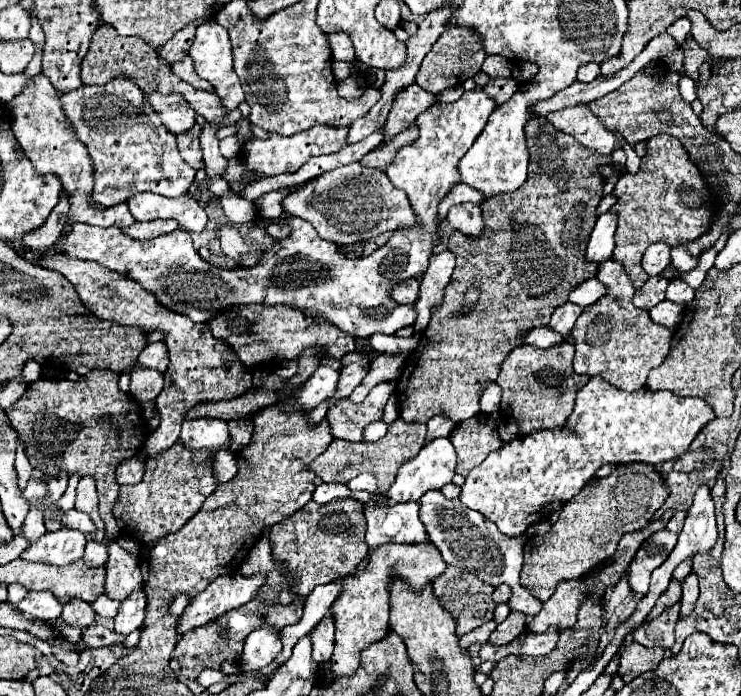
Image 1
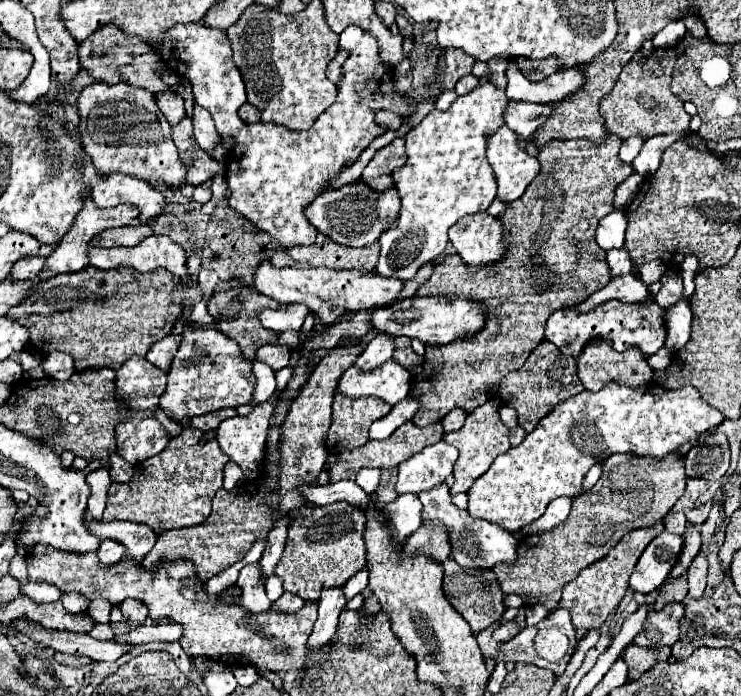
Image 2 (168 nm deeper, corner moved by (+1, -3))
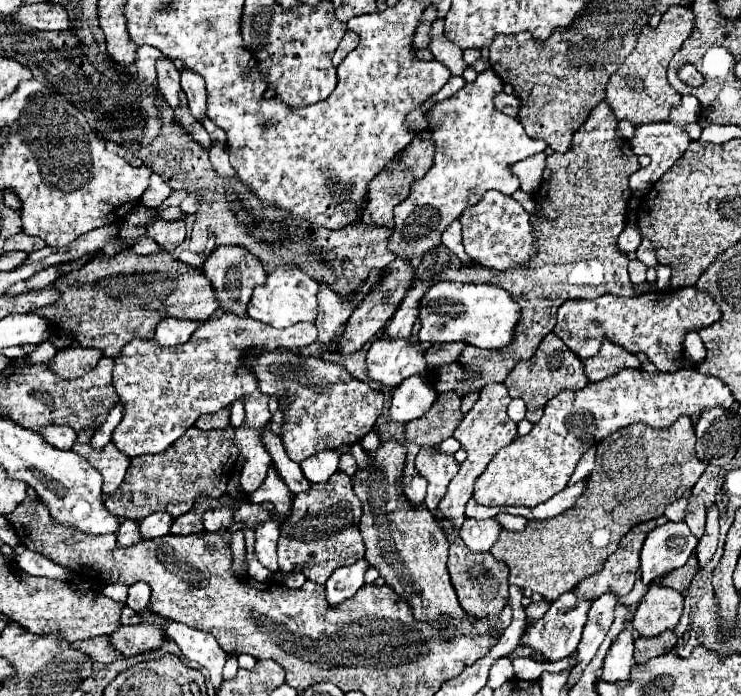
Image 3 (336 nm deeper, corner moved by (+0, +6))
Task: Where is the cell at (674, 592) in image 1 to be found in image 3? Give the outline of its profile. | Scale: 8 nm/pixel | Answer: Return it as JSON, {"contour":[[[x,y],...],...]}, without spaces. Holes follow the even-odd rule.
{"contour":[[[693,553],[693,557],[689,557],[689,561],[687,561],[681,569],[675,569],[673,573],[667,573],[667,575],[661,579],[661,585],[671,587],[671,589],[683,593],[683,591],[687,591],[687,587],[691,585],[697,569],[699,569],[699,565],[697,565],[697,555]]]}

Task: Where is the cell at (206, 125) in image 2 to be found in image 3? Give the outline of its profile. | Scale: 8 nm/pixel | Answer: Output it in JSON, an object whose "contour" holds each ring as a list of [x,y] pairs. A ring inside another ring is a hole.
{"contour":[[[189,67],[181,69],[181,87],[187,93],[189,99],[189,109],[193,117],[201,119],[205,115],[205,101],[207,101],[207,91],[205,91],[205,81],[199,73],[195,73]]]}

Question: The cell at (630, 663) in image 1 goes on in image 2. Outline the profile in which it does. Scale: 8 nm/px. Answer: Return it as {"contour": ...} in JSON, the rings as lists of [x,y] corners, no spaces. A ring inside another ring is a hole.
{"contour":[[[630,644],[622,654],[622,660],[628,664],[630,680],[638,680],[654,664],[664,662],[668,658],[670,658],[670,648],[640,648],[636,644]]]}

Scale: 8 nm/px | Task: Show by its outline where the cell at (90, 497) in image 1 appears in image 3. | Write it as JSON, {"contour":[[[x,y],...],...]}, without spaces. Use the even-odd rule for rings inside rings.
{"contour":[[[111,441],[101,449],[95,451],[89,443],[75,443],[71,451],[83,455],[87,461],[91,461],[93,467],[97,467],[103,473],[103,493],[111,495],[123,481],[125,471],[129,467],[129,457],[121,453]]]}

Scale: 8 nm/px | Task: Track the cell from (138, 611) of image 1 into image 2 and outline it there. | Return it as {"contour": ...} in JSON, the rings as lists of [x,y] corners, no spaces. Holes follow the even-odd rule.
{"contour":[[[128,598],[128,600],[124,600],[124,602],[120,604],[120,610],[122,610],[124,618],[126,618],[128,622],[134,622],[134,624],[144,624],[146,618],[148,618],[148,608],[146,608],[144,602],[140,602],[140,600]]]}

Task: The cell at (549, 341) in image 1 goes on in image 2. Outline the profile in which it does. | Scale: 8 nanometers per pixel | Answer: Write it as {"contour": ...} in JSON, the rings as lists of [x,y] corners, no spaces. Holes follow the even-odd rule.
{"contour":[[[608,300],[606,304],[598,306],[596,310],[588,312],[588,314],[580,314],[574,308],[558,310],[546,322],[544,340],[556,344],[562,354],[574,356],[574,358],[580,354],[580,348],[584,348],[584,344],[596,336],[612,340],[616,350],[626,350],[628,346],[638,346],[646,356],[652,356],[658,348],[662,348],[662,344],[666,340],[666,330],[664,330],[664,324],[660,322],[662,314],[664,314],[664,308],[660,308],[658,304],[628,306],[620,300]]]}

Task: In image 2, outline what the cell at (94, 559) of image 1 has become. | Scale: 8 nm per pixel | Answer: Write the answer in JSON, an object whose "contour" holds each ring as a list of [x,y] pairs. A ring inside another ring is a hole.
{"contour":[[[102,540],[96,554],[98,554],[98,560],[100,560],[104,566],[112,566],[112,564],[116,564],[116,562],[120,562],[120,560],[124,558],[124,548],[122,548],[118,542]]]}

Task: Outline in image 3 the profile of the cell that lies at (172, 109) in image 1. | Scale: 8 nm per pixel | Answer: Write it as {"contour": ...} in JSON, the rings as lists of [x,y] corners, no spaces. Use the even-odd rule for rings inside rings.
{"contour":[[[161,55],[157,59],[157,83],[159,83],[159,89],[163,91],[163,97],[167,99],[167,103],[173,109],[177,109],[177,105],[179,105],[177,95],[179,95],[179,89],[181,89],[179,71],[173,65],[173,61],[169,57],[165,57],[165,55]]]}

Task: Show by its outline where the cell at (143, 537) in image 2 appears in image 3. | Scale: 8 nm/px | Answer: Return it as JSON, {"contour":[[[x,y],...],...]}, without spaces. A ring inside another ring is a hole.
{"contour":[[[157,511],[145,519],[139,521],[141,525],[141,535],[143,539],[155,539],[155,537],[163,537],[169,533],[171,529],[171,523],[173,523],[173,517],[165,511]]]}

